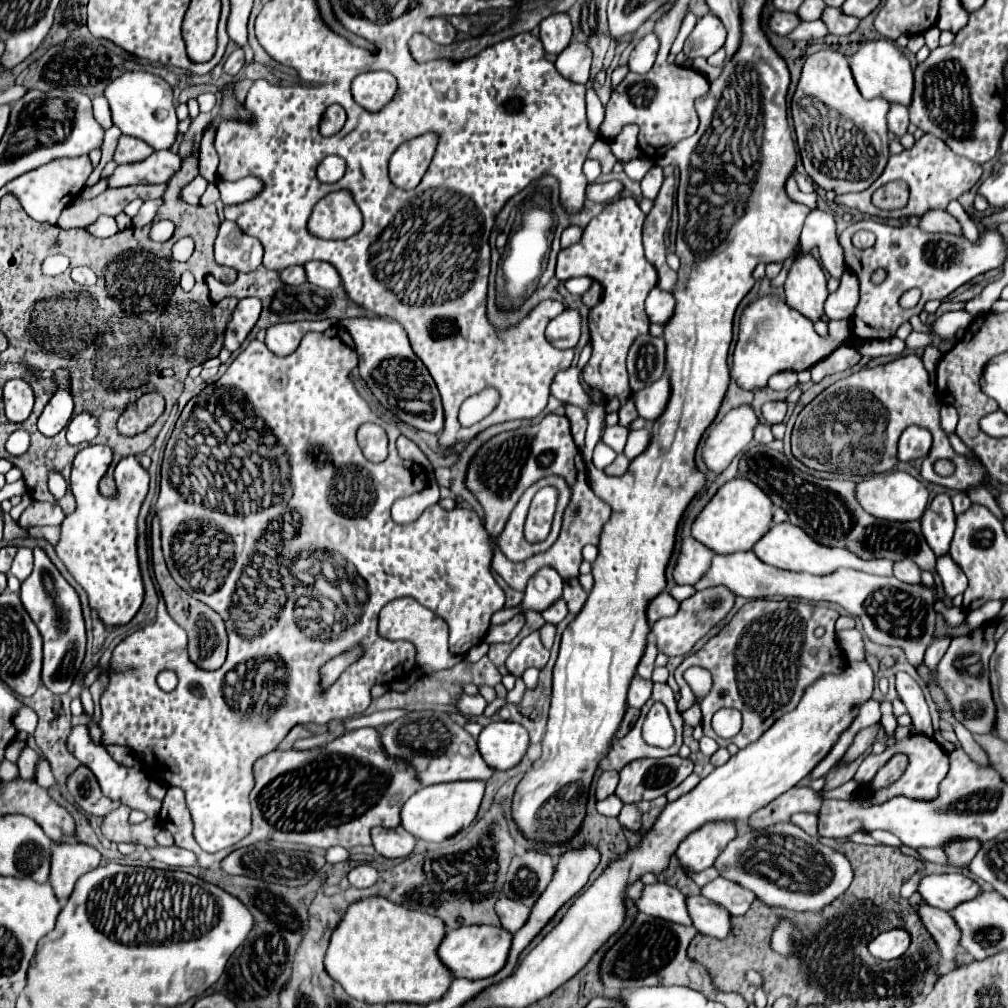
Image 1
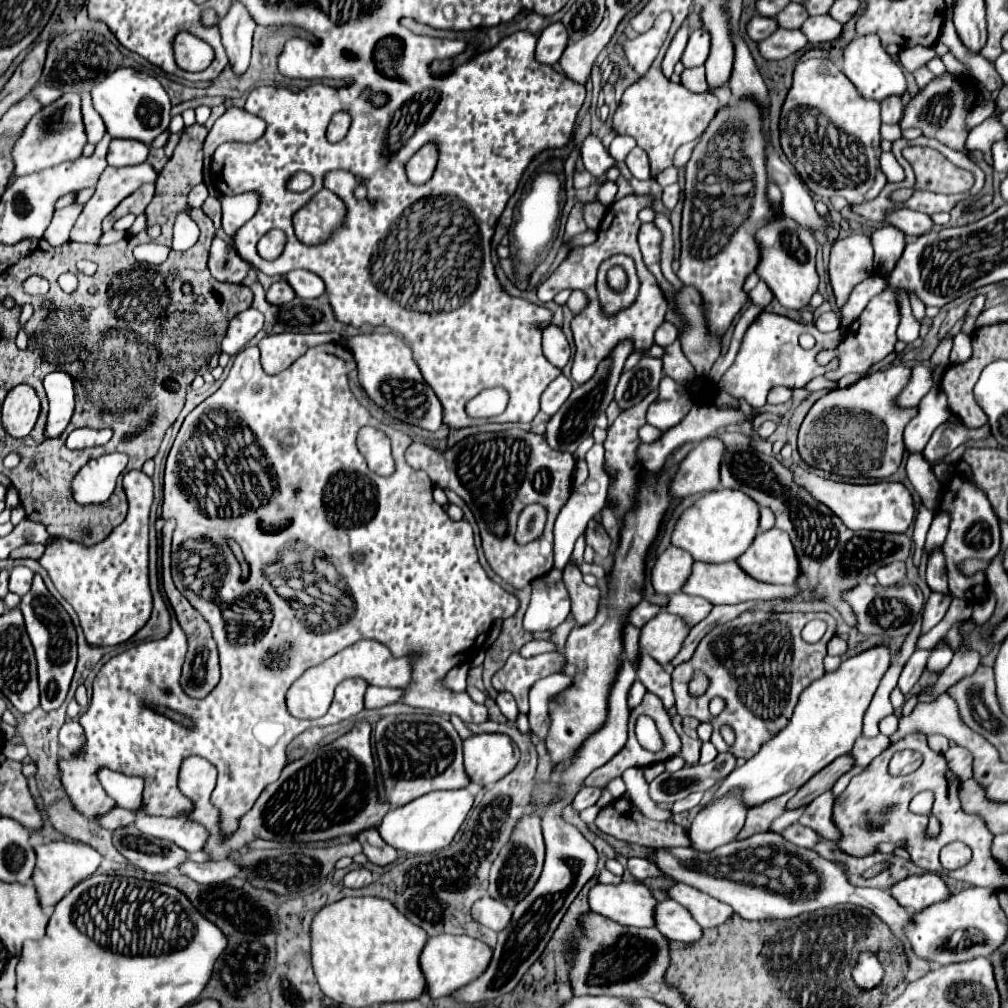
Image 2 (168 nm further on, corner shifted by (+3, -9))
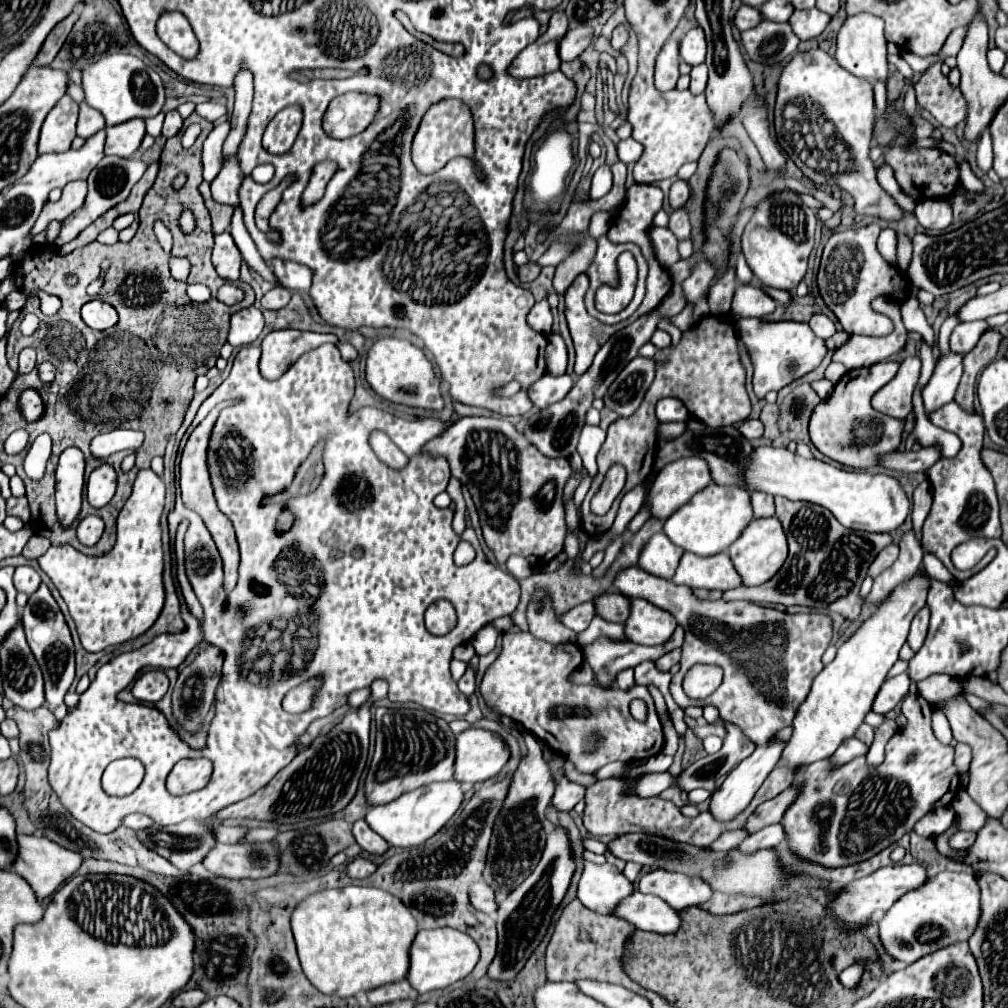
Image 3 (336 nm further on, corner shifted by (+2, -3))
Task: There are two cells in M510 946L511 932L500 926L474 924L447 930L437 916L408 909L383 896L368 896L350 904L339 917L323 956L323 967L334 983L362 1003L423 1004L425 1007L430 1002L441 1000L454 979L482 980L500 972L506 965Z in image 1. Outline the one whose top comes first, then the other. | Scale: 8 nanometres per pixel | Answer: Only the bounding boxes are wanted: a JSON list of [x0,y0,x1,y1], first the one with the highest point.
[[323,896,455,1007],[436,924,511,980]]

